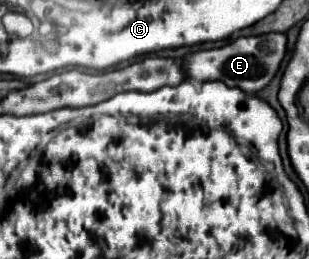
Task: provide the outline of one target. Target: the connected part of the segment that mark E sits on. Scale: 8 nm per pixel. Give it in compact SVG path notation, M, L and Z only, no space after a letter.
M283 33L239 37L225 47L197 51L191 57L185 57L185 71L189 79L195 79L195 81L215 81L217 79L217 81L227 83L229 87L239 87L245 93L257 93L263 87L267 87L277 75L279 65L285 57L285 49L287 49L287 37Z

